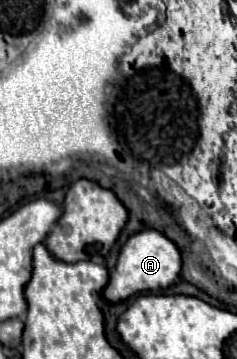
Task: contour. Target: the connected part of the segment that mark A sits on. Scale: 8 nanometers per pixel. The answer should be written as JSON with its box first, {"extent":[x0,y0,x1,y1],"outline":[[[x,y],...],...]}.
{"extent":[104,229,182,303],"outline":[[[146,229],[136,235],[132,235],[126,245],[120,251],[118,263],[114,273],[110,275],[110,281],[104,289],[104,297],[112,303],[126,301],[128,297],[142,293],[142,291],[158,291],[170,287],[182,271],[182,255],[174,241],[170,241],[166,235],[162,235],[156,229]]]}

